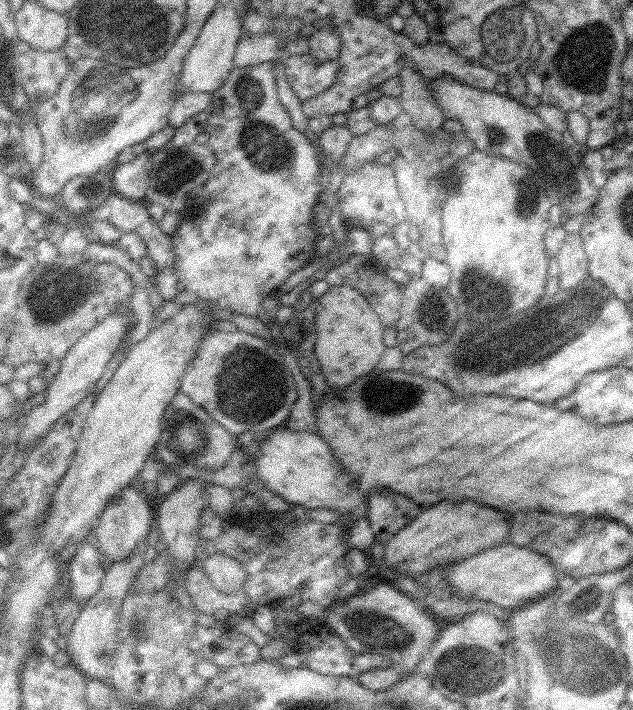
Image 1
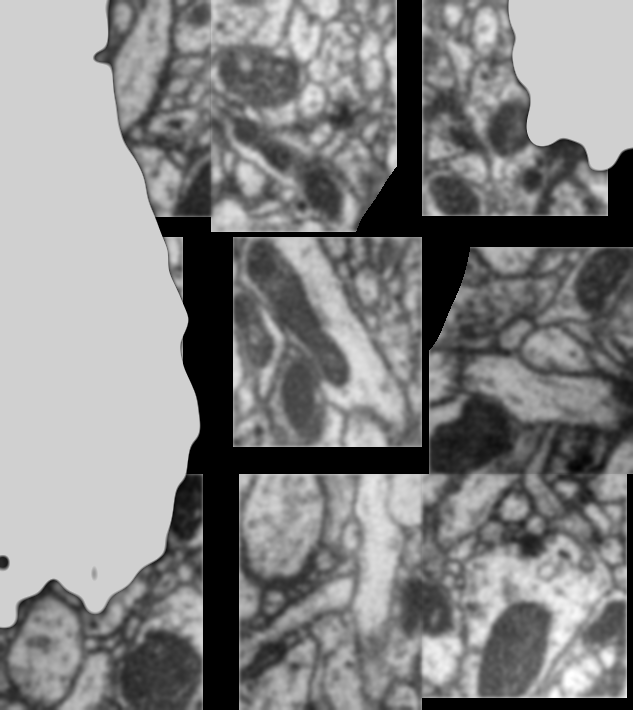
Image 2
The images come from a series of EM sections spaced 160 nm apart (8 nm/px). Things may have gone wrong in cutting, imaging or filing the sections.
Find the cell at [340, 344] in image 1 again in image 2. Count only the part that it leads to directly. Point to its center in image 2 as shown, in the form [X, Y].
[43, 659]

